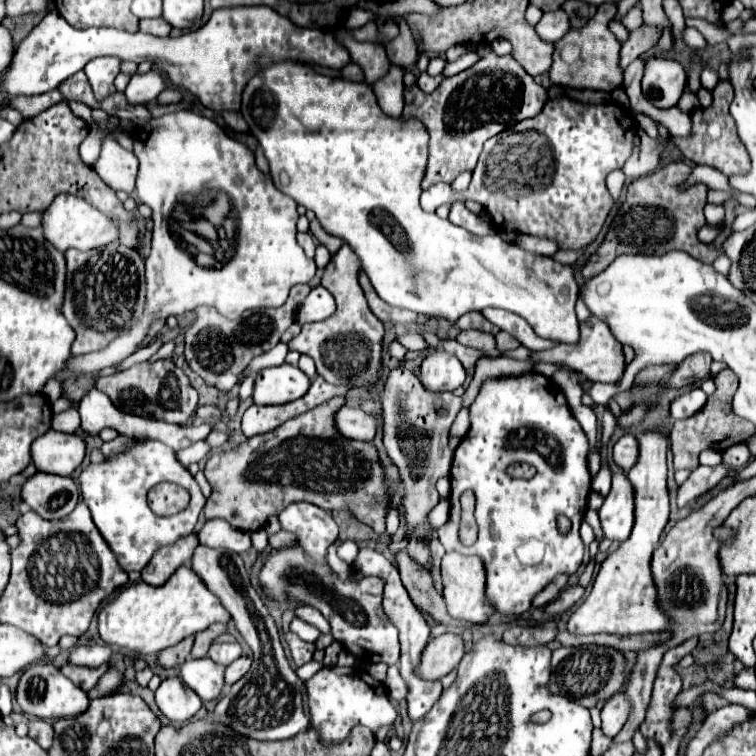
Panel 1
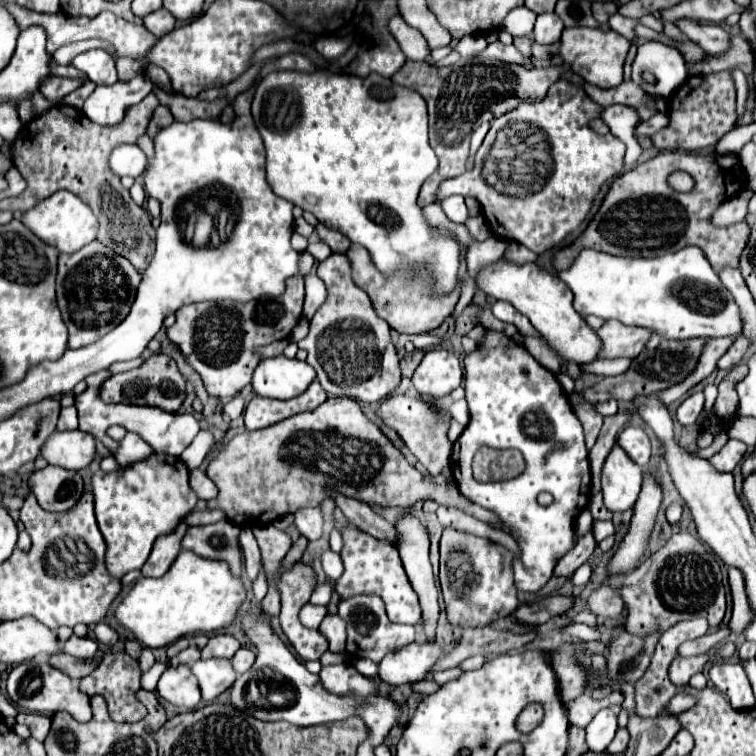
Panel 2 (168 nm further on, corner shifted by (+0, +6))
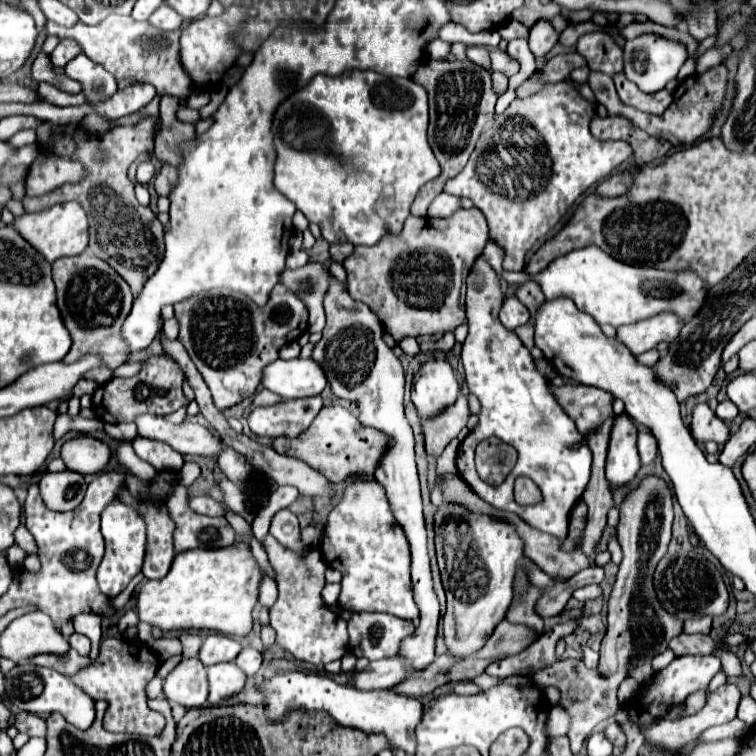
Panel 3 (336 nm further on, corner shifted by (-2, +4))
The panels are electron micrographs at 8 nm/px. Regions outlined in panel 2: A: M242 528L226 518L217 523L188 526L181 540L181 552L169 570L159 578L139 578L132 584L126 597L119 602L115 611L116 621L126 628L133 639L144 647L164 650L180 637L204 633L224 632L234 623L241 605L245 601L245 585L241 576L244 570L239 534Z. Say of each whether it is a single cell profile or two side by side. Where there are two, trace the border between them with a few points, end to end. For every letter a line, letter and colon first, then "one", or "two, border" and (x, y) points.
A: two, border (182, 550), (188, 549), (207, 558), (224, 560), (229, 569), (240, 577)

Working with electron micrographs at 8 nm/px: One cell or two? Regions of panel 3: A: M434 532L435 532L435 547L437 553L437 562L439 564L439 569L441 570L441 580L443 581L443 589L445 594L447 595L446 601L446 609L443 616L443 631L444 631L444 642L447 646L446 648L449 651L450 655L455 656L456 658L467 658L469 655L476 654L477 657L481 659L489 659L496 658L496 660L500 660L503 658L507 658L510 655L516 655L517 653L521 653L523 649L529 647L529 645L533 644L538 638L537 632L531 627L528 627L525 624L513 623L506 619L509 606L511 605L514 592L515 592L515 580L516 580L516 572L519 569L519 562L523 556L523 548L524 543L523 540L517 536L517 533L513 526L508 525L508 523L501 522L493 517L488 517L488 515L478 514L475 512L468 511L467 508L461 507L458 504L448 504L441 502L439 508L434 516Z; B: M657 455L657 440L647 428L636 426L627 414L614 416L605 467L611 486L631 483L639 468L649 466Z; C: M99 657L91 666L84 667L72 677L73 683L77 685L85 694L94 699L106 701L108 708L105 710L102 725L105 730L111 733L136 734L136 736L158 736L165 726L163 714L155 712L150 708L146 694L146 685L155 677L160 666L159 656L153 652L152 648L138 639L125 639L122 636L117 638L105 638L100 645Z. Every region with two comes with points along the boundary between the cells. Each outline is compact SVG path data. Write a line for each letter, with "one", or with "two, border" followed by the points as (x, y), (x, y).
A: two, border (505, 618), (492, 630), (476, 653)
B: two, border (639, 427), (635, 435), (635, 442), (639, 461), (642, 465)
C: one

